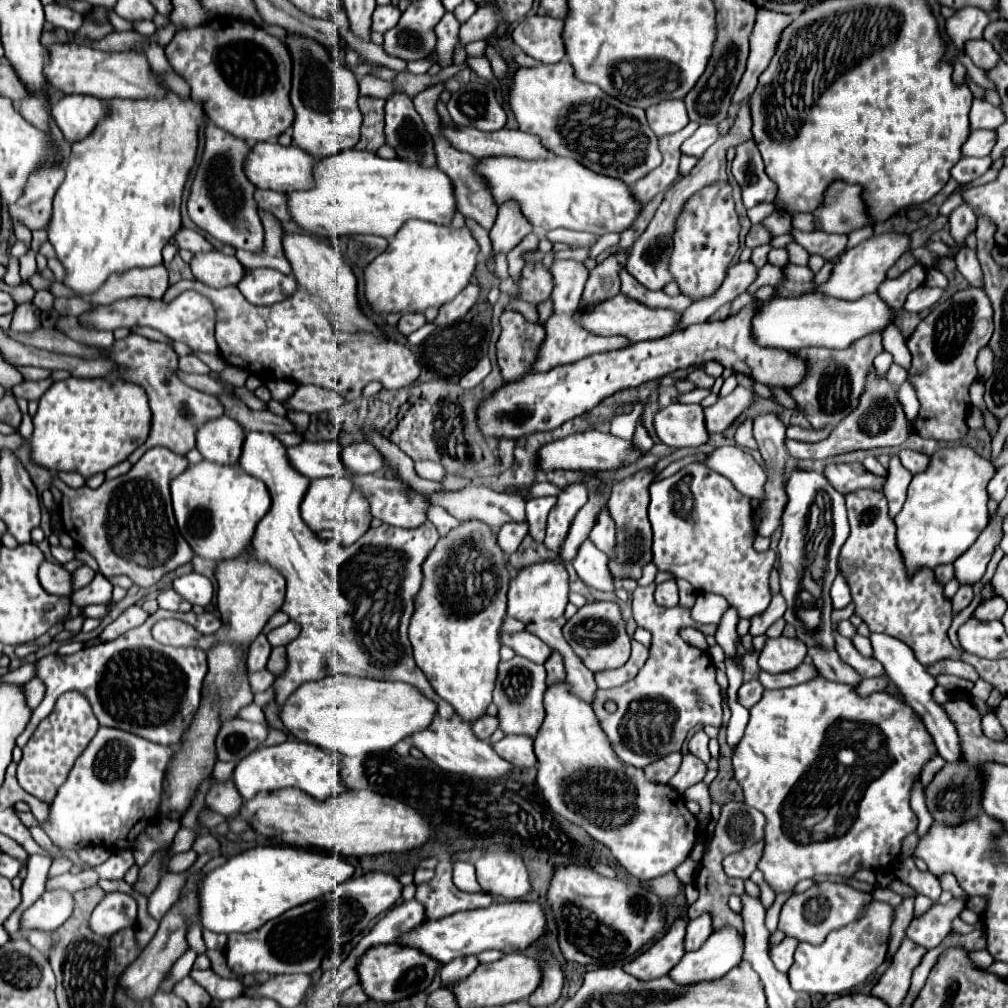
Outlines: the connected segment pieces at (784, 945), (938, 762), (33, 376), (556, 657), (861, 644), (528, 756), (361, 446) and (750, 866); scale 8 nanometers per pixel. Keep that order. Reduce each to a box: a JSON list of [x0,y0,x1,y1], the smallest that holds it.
[[770,937,798,973],[920,755,946,787],[14,365,50,381],[544,649,566,681],[851,633,872,657],[492,735,536,767],[342,441,382,475],[724,845,762,879]]

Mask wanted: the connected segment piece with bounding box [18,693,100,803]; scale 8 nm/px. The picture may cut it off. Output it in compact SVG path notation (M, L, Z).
M66 693L56 703L54 711L40 721L30 741L22 749L22 761L18 763L18 783L24 791L38 797L44 803L52 803L58 787L66 781L68 771L72 769L76 757L86 749L90 739L98 731L98 721L80 693Z

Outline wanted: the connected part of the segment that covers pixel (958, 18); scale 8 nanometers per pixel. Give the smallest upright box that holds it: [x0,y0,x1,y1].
[946,7,990,49]

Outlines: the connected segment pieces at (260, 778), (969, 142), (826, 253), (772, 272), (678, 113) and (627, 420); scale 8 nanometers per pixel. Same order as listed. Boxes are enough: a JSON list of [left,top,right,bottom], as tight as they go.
[[232,741,342,801],[962,131,996,157],[788,227,848,259],[746,263,782,293],[646,99,686,137],[610,403,644,440]]

